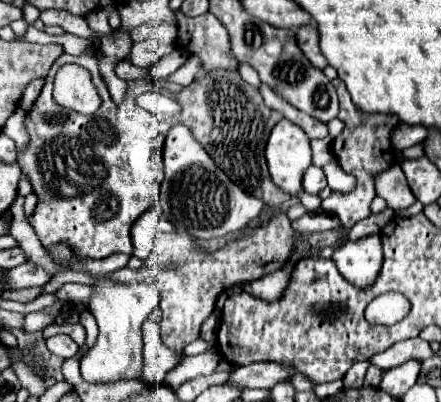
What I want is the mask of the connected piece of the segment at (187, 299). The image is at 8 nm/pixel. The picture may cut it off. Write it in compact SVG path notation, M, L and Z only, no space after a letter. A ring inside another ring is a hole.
M285 214L275 216L267 226L253 228L241 240L227 244L215 254L193 252L193 240L187 234L157 232L155 250L145 264L169 266L169 270L153 278L155 286L161 292L163 318L159 326L163 344L183 356L183 348L189 342L201 338L201 324L211 316L211 312L215 309L215 300L225 288L243 282L253 282L259 280L261 276L281 270L289 260L293 248L295 248L295 230L291 228L289 218Z

